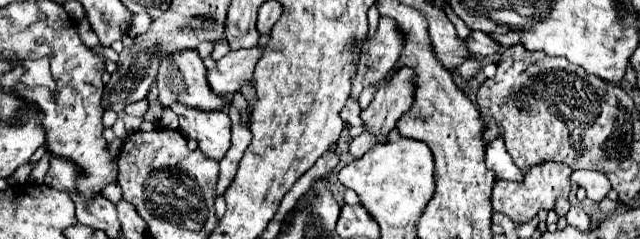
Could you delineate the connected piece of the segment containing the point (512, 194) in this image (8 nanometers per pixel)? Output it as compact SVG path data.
M541 163L537 167L531 167L525 177L523 183L505 183L505 181L497 181L493 187L493 211L505 213L509 219L513 219L515 223L529 223L531 219L537 217L537 213L541 209L549 211L555 207L557 199L569 197L569 175L571 169L563 163Z

